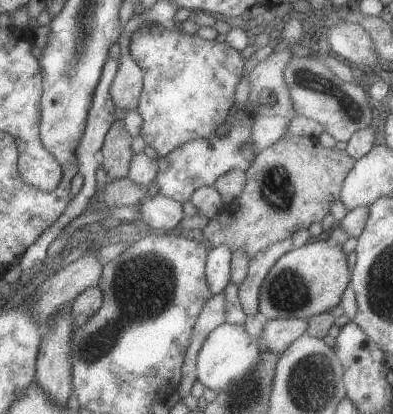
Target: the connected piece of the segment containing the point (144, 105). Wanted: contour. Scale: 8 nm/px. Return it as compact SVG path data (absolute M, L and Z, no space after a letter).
M153 21L139 26L130 36L129 53L133 61L143 70L143 89L138 105L139 115L143 118L140 135L147 146L153 147L159 157L165 157L173 149L184 143L198 139L217 137L217 129L229 120L229 111L235 105L235 91L245 74L245 57L242 51L233 49L227 41L207 40L198 33L186 34L183 21L175 21L172 29L166 29Z

